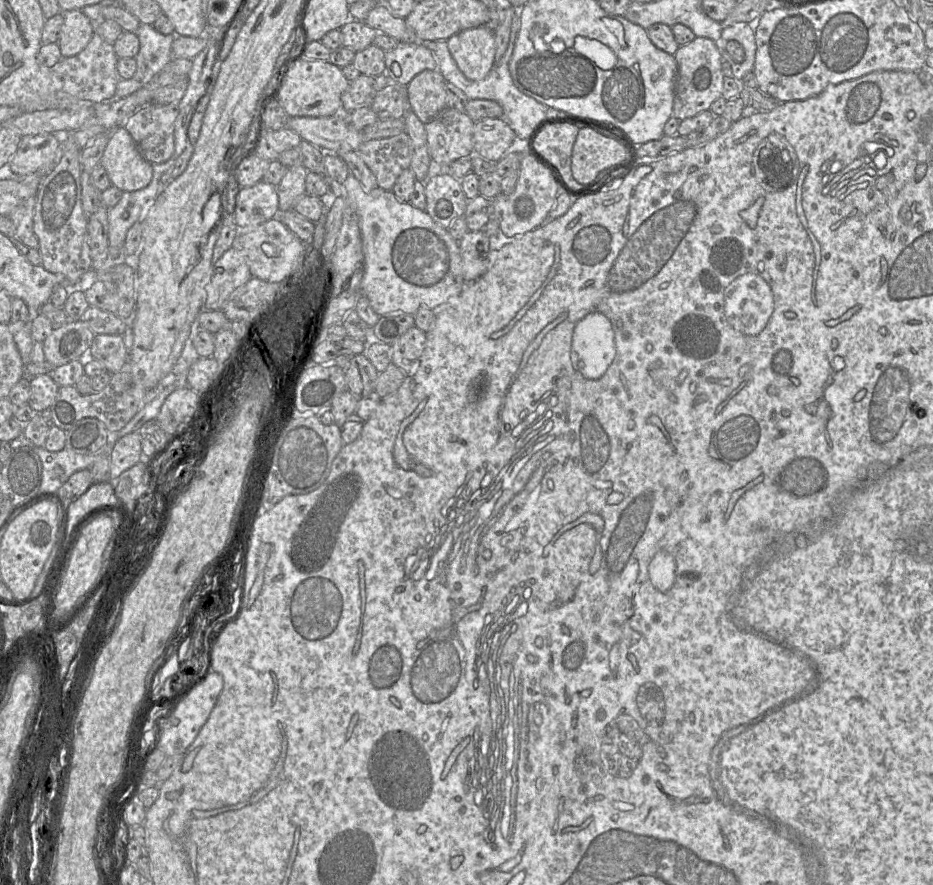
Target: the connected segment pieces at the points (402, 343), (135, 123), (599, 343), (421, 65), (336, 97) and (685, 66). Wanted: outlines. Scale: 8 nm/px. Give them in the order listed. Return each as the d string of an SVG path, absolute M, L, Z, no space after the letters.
M412 327L399 340L391 345L392 364L399 367L406 375L413 375L426 345L426 333Z
M179 102L164 105L150 103L124 123L139 151L151 164L166 162L172 156L178 113Z
M592 313L576 325L570 359L583 377L605 377L611 370L615 356L614 330L607 317Z
M399 42L394 49L386 52L385 66L385 74L393 82L407 86L422 71L438 70L438 61L433 52L424 43Z
M303 58L289 68L277 98L289 117L329 117L341 112L342 95L348 88L349 83L342 69L330 61Z
M695 37L687 45L680 46L674 54L677 63L676 88L672 116L680 121L709 110L712 103L722 97L725 76L722 72L722 56L715 41Z

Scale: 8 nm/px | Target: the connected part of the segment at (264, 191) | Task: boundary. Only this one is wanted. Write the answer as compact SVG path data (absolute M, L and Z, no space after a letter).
M260 181L253 186L243 187L236 196L233 218L239 232L255 229L277 217L278 213L276 186L269 183Z

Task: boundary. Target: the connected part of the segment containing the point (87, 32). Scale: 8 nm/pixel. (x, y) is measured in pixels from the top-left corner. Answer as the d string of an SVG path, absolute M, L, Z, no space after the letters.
M80 9L60 13L64 15L64 23L57 43L62 56L71 57L88 45L95 32L95 24Z

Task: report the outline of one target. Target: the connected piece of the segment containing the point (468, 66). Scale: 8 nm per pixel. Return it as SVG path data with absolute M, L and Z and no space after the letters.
M488 26L463 30L447 40L462 73L471 80L484 79L495 65L495 33Z

